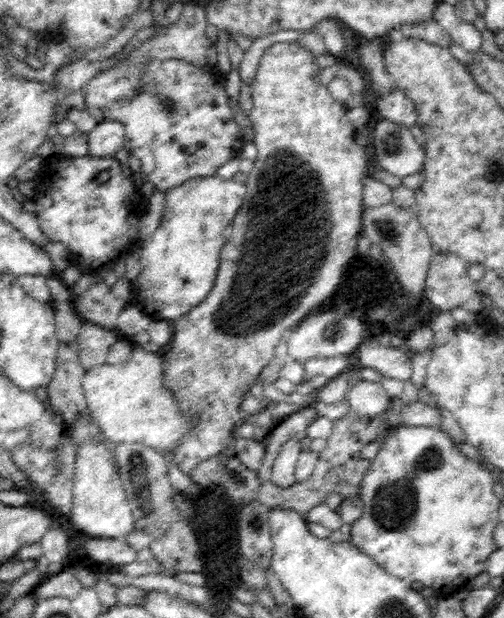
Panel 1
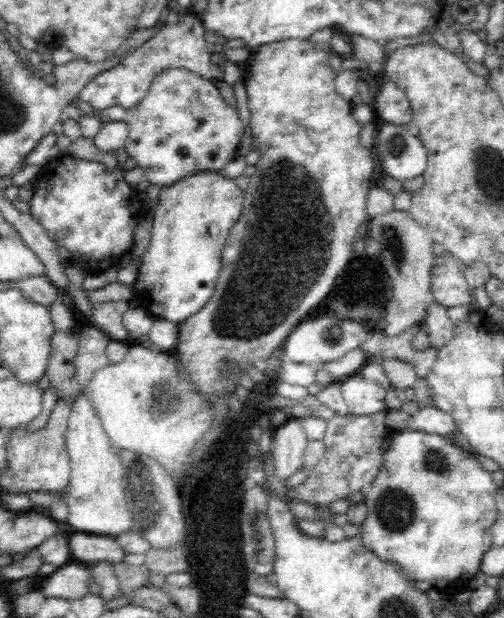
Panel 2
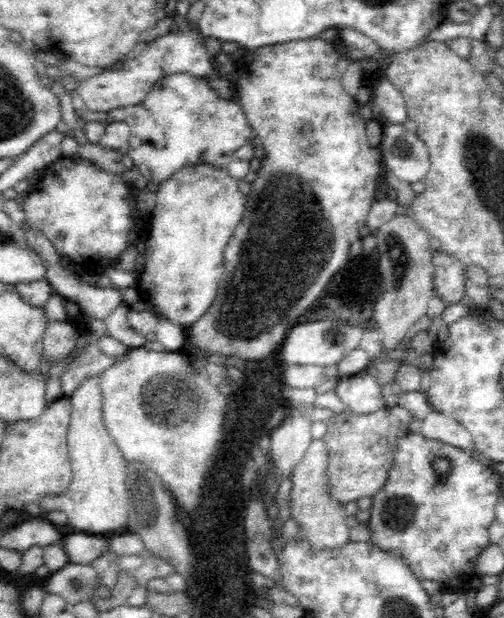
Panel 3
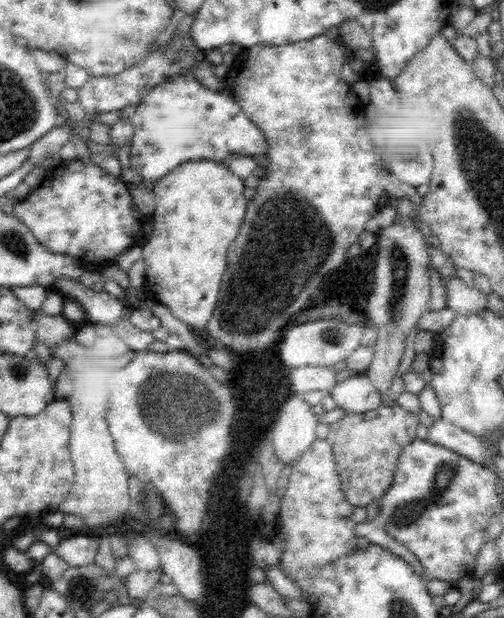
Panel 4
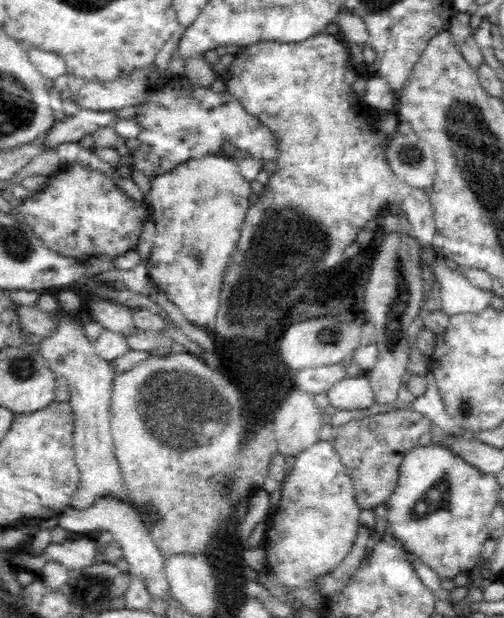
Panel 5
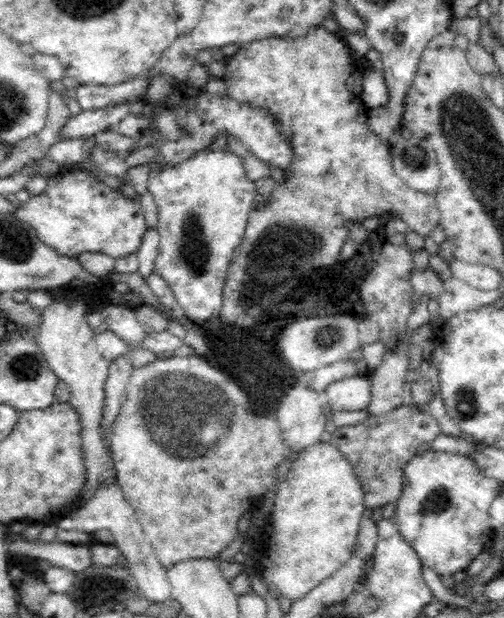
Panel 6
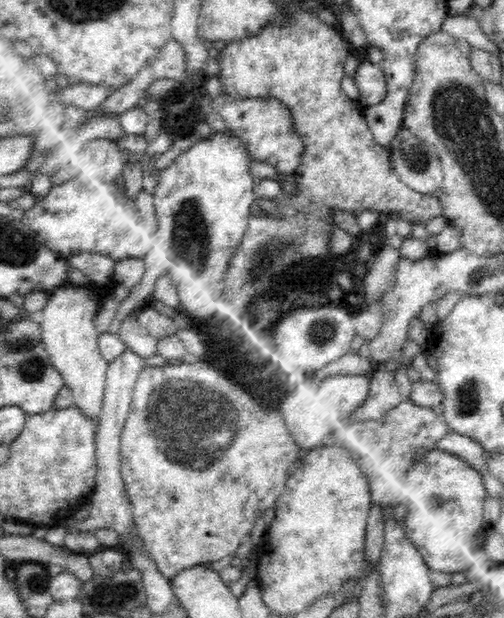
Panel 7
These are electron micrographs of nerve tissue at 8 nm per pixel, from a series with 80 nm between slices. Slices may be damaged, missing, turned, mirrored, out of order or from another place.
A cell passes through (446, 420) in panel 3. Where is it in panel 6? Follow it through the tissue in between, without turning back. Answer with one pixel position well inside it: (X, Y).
(496, 463)

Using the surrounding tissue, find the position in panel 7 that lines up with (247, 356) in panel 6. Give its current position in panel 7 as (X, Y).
(251, 358)

